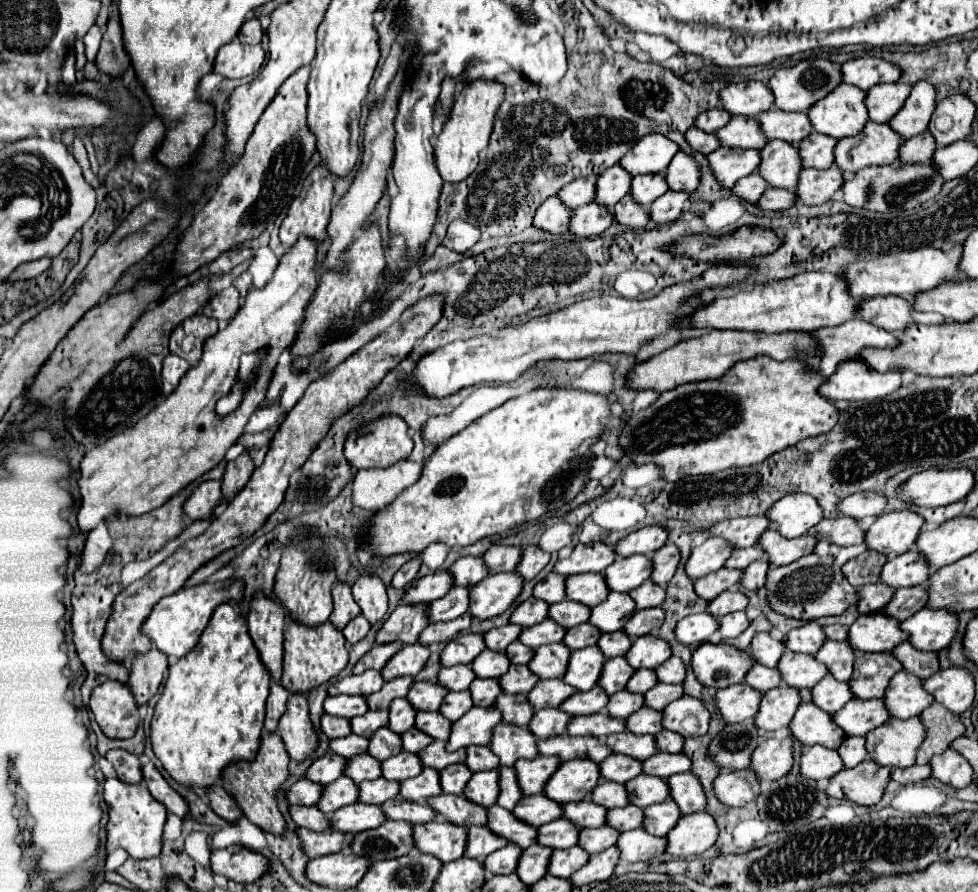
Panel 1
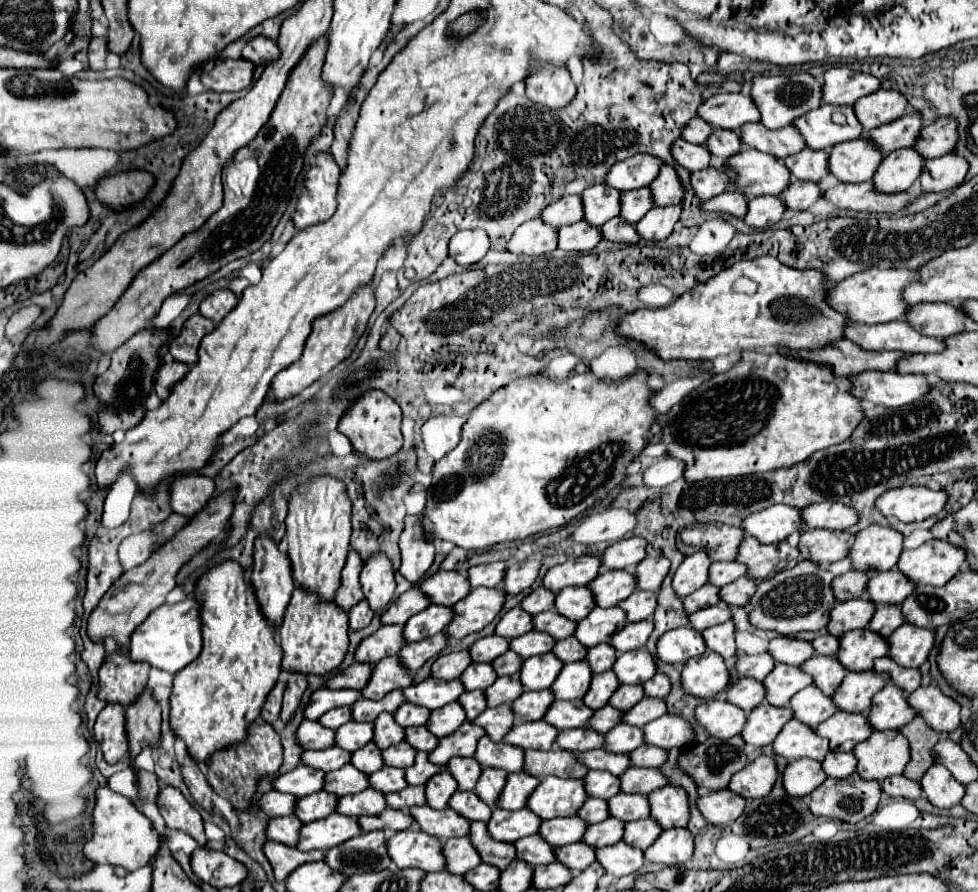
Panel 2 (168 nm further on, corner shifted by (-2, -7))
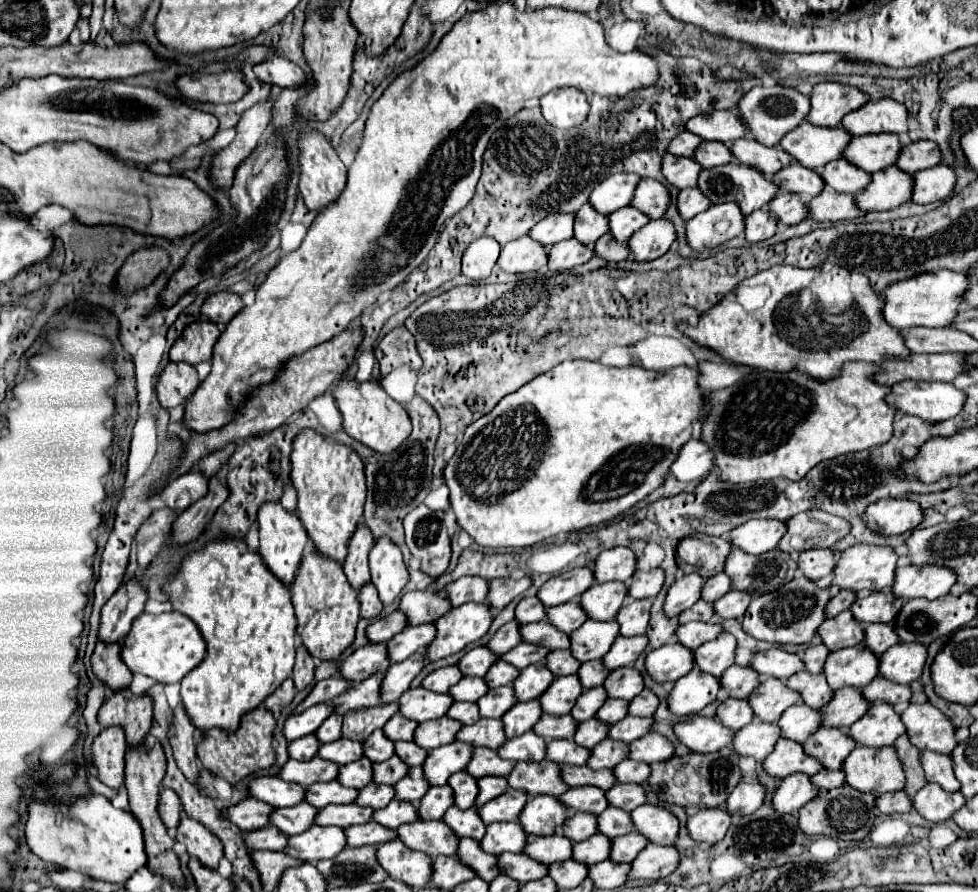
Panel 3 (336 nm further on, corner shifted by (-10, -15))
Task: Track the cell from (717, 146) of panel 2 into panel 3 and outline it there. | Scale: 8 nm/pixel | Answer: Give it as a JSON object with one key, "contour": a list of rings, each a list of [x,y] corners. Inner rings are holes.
{"contour":[[[703,141],[691,157],[703,169],[725,165],[731,161],[731,149],[719,141]]]}

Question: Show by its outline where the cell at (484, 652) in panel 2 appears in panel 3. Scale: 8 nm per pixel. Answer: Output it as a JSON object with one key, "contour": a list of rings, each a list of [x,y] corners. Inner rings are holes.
{"contour":[[[475,647],[471,651],[467,651],[461,661],[457,663],[459,671],[463,675],[469,675],[469,677],[483,677],[485,671],[489,671],[489,667],[497,661],[497,657],[487,651],[487,647]]]}

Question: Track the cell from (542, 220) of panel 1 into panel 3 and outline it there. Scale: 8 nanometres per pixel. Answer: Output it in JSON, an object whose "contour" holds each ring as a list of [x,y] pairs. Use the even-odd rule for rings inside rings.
{"contour":[[[523,235],[521,239],[503,245],[497,265],[505,273],[537,273],[547,267],[547,249]]]}

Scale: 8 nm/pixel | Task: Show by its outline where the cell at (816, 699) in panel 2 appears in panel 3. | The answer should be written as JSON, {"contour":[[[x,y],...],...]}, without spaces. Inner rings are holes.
{"contour":[[[803,703],[791,705],[783,711],[777,721],[783,739],[791,739],[795,743],[805,743],[819,729],[819,711],[811,711],[811,707],[803,707]]]}

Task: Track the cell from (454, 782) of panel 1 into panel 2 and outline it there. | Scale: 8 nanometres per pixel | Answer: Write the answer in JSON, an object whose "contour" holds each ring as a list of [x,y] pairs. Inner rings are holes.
{"contour":[[[441,771],[427,781],[427,805],[435,809],[445,809],[451,795],[457,791],[457,781],[449,771]]]}

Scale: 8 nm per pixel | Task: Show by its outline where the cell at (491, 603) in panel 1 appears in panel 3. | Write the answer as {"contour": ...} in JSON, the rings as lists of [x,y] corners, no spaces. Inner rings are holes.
{"contour":[[[465,603],[463,607],[447,611],[435,621],[437,635],[429,643],[425,657],[437,661],[465,649],[487,633],[491,621],[491,609],[485,603]]]}

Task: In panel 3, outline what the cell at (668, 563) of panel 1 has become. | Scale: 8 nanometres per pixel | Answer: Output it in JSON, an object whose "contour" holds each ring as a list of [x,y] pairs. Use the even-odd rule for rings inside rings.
{"contour":[[[653,569],[653,571],[647,571],[647,573],[645,571],[637,571],[631,577],[631,583],[627,587],[627,595],[631,599],[655,597],[661,591],[663,581],[665,581],[663,569]]]}

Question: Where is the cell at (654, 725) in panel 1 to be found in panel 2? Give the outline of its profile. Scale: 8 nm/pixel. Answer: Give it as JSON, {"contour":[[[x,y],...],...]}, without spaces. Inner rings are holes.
{"contour":[[[619,723],[617,727],[613,727],[613,731],[609,731],[605,735],[605,739],[607,739],[605,747],[611,753],[631,753],[633,749],[637,749],[645,743],[643,729],[629,725],[629,723]]]}

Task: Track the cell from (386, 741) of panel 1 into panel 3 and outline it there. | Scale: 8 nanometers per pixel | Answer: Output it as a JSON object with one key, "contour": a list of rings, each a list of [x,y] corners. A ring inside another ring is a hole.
{"contour":[[[357,759],[357,761],[351,761],[343,767],[339,767],[337,781],[343,787],[353,787],[353,789],[365,787],[367,783],[371,783],[371,763],[369,763],[369,759]]]}

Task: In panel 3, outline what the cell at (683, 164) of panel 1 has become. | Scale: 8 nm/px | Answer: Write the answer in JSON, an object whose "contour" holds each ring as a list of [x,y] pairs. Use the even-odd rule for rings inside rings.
{"contour":[[[641,179],[629,205],[645,213],[649,219],[661,219],[669,205],[669,191],[655,179]]]}

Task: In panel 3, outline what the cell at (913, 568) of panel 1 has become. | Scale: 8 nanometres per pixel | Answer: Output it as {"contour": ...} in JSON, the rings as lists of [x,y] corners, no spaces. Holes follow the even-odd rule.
{"contour":[[[873,591],[867,597],[857,597],[851,605],[853,619],[867,625],[867,623],[893,623],[899,607],[903,605],[901,599],[895,599],[891,591]]]}

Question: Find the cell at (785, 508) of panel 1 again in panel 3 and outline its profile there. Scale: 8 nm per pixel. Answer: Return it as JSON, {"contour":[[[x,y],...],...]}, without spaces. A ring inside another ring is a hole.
{"contour":[[[751,519],[735,531],[729,531],[729,541],[733,547],[751,553],[761,555],[777,547],[781,535],[785,533],[785,523],[775,519]]]}

